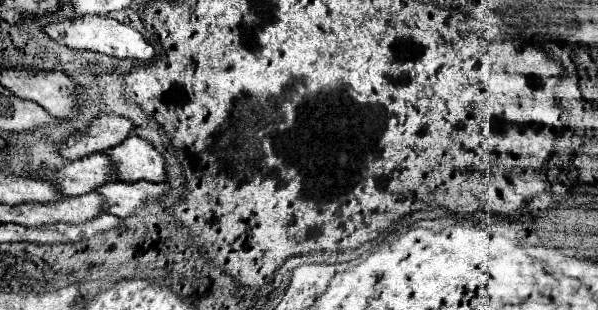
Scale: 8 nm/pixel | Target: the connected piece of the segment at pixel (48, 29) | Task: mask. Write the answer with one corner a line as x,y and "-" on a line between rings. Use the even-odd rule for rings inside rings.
79,16
79,18
67,18
63,22
53,22
43,26
43,32
53,38
59,44
65,44
69,48
79,50
95,50
107,56
115,58
137,58
137,60
151,60
155,56
155,48
133,28
127,24
121,24
109,16

